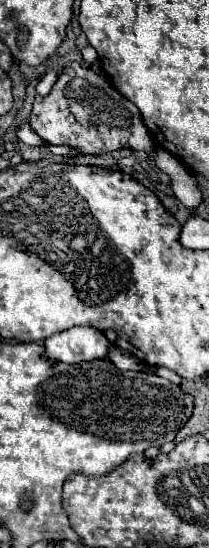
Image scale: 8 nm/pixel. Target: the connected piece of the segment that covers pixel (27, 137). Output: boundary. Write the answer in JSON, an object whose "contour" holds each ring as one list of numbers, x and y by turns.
{"contour":[[22,123,22,125,16,129,16,137,18,137,22,143,26,143,26,145,44,145,44,141,38,139,38,135,30,129,28,123]]}

